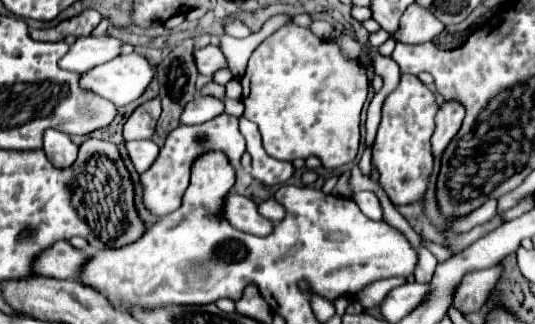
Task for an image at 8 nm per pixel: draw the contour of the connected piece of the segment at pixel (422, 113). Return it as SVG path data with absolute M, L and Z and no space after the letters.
M402 75L398 87L386 97L382 105L382 121L372 147L372 165L378 169L380 187L394 205L416 203L426 191L434 161L430 137L434 133L436 111L438 103L434 93L414 75Z

